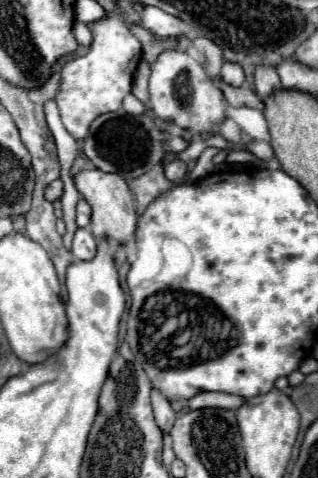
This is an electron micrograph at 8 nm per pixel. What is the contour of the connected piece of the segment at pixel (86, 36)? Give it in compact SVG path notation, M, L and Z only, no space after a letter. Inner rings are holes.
M75 21L73 25L73 33L79 44L88 45L92 41L92 33L86 24Z

